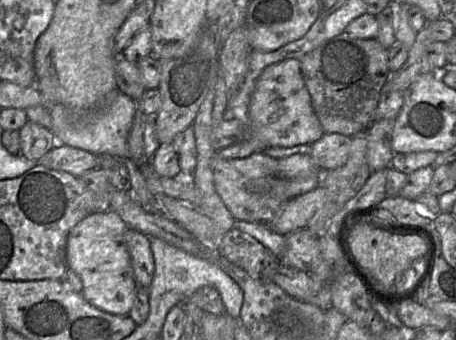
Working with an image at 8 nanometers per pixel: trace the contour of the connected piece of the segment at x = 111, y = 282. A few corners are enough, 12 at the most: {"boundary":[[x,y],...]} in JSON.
{"boundary":[[92,213],[66,242],[82,295],[128,316],[137,283],[128,225]]}

